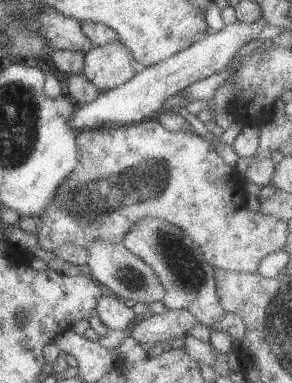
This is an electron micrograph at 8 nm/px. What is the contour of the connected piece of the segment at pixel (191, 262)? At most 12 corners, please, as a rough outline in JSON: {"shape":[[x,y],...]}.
{"shape":[[139,219],[124,235],[156,271],[169,310],[210,332],[226,312],[215,267],[180,227]]}

